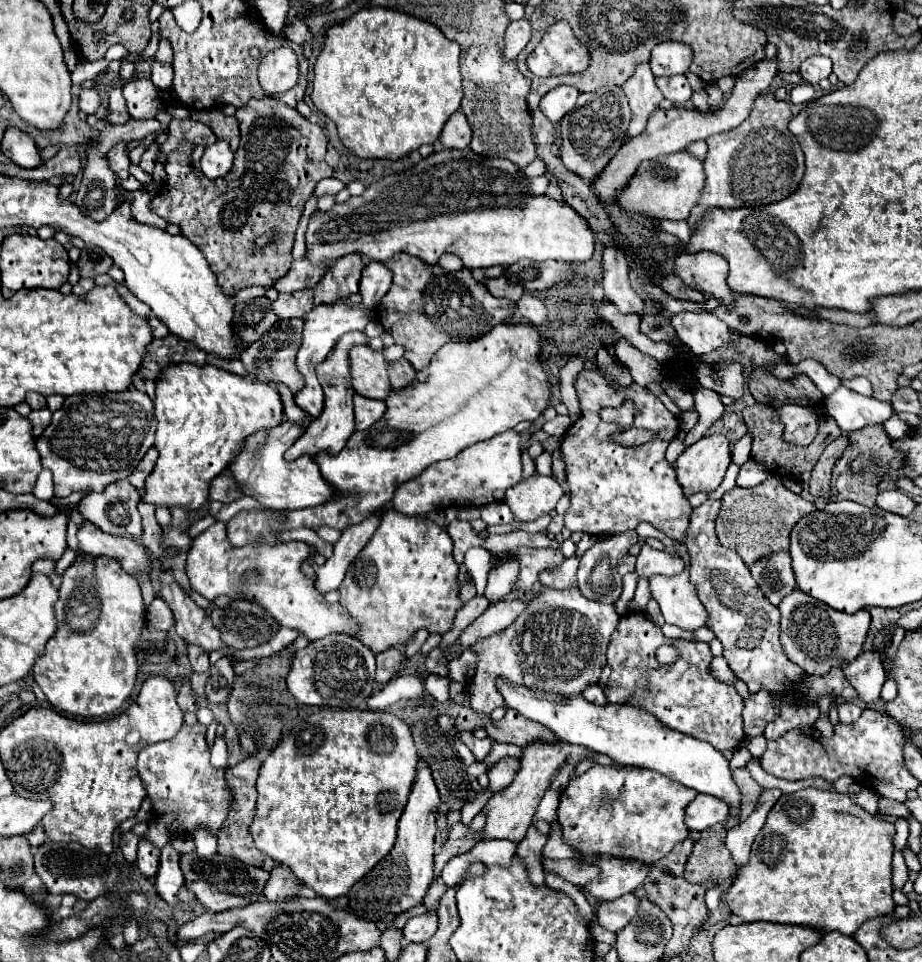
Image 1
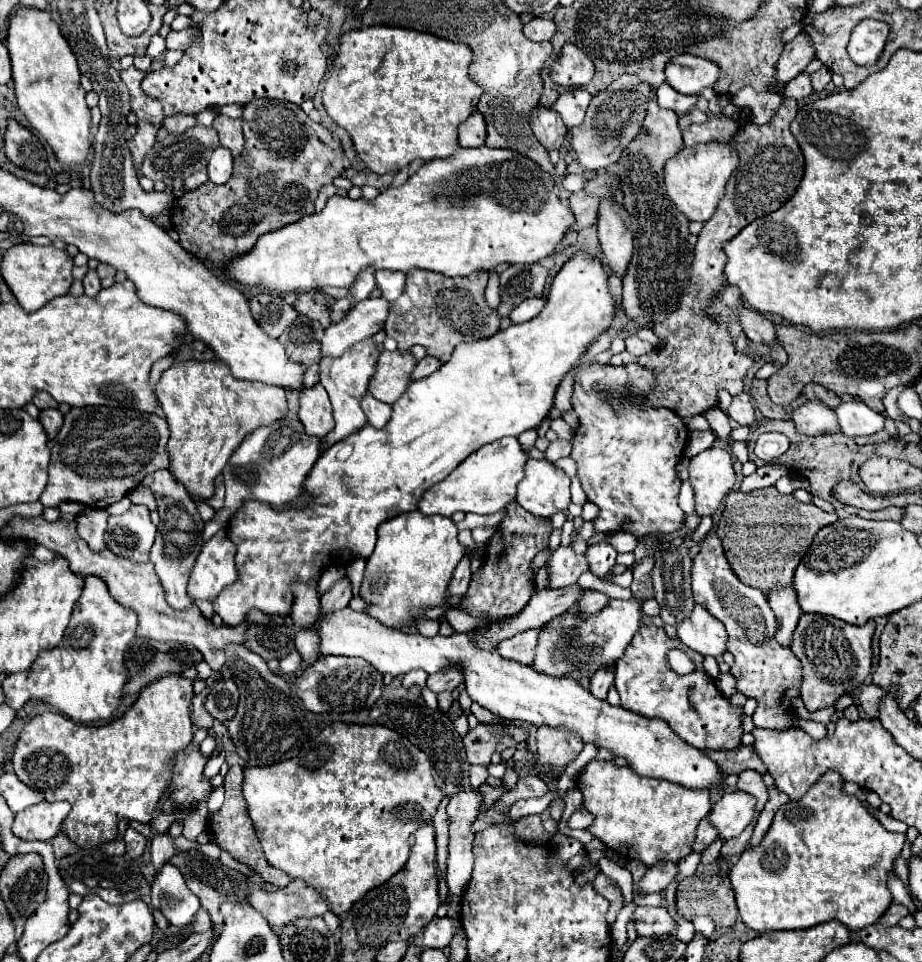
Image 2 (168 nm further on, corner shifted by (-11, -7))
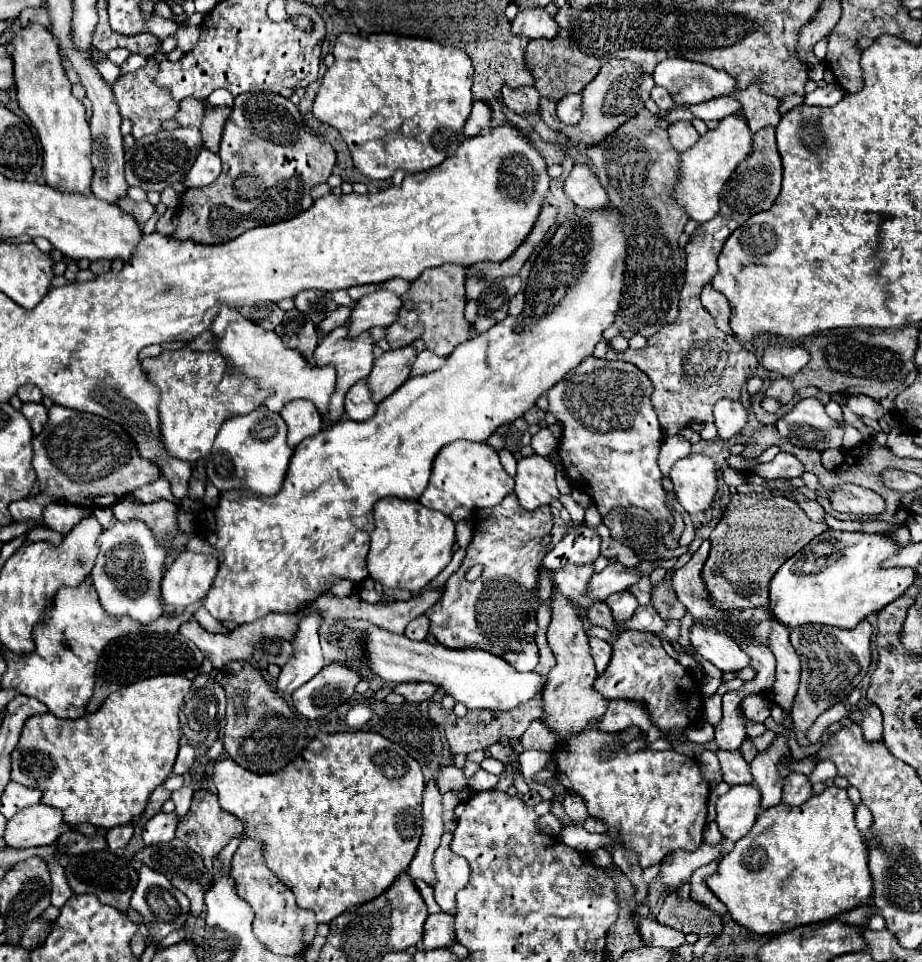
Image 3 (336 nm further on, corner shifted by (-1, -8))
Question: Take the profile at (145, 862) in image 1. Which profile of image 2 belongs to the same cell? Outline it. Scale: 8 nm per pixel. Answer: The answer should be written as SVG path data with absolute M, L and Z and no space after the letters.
M168 832L156 834L152 840L152 846L150 846L150 852L152 852L152 864L156 866L156 870L160 870L168 862L168 858L172 858L172 854L176 854L172 836Z

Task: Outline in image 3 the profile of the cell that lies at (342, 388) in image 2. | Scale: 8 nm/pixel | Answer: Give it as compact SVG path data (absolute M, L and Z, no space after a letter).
M346 325L334 329L332 333L328 333L316 347L314 351L314 361L316 361L316 367L326 367L326 365L332 365L336 367L336 389L332 393L332 399L330 399L330 405L328 405L328 415L326 415L326 421L328 423L338 423L342 417L344 417L344 397L348 393L348 389L362 381L364 377L368 377L368 373L372 371L372 363L374 363L374 355L372 355L372 349L374 349L374 341L370 339L368 333L362 333L358 335L356 339L348 339L348 331L346 331Z

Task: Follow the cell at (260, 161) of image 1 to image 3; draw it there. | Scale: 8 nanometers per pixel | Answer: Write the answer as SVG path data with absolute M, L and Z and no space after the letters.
M244 93L234 99L234 109L224 127L218 155L222 159L220 177L210 187L198 189L198 195L186 191L188 201L184 199L186 193L182 195L178 227L172 233L178 241L218 245L236 239L248 229L292 219L312 205L310 189L318 183L326 183L336 165L336 151L332 145L306 125L298 107L290 99L274 93Z

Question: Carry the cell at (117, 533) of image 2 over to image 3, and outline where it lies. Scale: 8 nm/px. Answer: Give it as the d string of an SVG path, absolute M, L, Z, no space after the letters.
M110 507L94 509L94 517L102 523L102 535L98 537L100 555L92 569L92 581L102 607L114 617L130 615L140 623L158 619L162 615L160 581L166 553L154 543L152 531L140 519L118 521Z

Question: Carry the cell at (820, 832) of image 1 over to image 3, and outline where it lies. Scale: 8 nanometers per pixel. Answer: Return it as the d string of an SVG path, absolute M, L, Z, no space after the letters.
M828 785L822 795L812 795L804 805L792 807L778 803L762 811L748 835L738 839L736 847L722 857L718 871L706 879L706 885L728 907L734 923L758 935L784 933L860 907L872 895L872 879L866 845L854 825L854 805L850 803L846 789Z

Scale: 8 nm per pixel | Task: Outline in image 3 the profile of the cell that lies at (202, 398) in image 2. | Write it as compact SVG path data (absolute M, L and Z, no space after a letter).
M182 347L178 351L164 351L160 357L144 359L142 371L148 377L148 381L160 389L160 405L158 405L158 409L160 409L160 435L162 435L162 443L164 443L166 451L172 457L188 461L192 467L198 463L198 459L210 455L216 433L226 419L236 417L236 415L248 415L250 411L262 407L266 401L266 395L270 395L270 391L258 389L252 379L248 379L244 375L230 373L218 351L198 353L198 351L192 351L190 347Z

